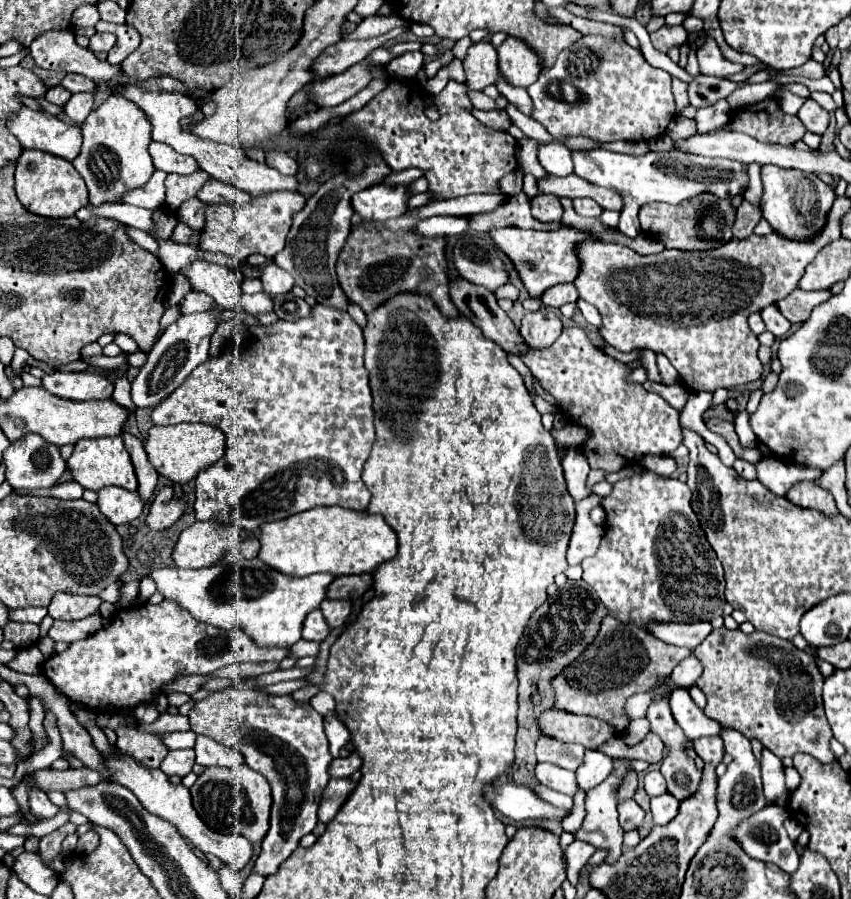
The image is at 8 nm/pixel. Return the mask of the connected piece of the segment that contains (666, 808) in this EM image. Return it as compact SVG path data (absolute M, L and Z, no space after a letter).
M669 793L651 799L651 813L653 813L655 825L669 823L677 815L677 811L679 811L679 801Z

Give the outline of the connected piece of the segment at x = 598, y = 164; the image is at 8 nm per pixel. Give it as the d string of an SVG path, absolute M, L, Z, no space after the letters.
M605 149L585 151L585 153L573 153L573 165L575 173L581 179L587 179L589 183L615 189L621 193L625 201L625 209L621 213L619 231L627 237L639 235L639 207L663 201L677 205L681 201L689 201L701 193L711 193L719 199L733 199L747 191L749 187L749 167L731 159L711 159L711 157L699 157L699 155L685 155L681 151L651 151L641 157L625 155L625 153L613 153Z

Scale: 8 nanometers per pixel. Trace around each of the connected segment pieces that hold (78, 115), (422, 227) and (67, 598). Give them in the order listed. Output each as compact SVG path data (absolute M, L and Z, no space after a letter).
M81 91L81 93L71 95L67 105L63 107L71 121L81 125L87 119L87 115L91 113L91 107L93 107L93 95L95 95L95 91Z
M445 215L429 217L417 225L417 229L429 237L433 237L433 235L459 235L465 231L465 227L467 227L467 217L445 217Z
M57 593L49 605L49 615L61 621L77 621L89 615L95 615L103 599L99 597L81 597L71 593Z

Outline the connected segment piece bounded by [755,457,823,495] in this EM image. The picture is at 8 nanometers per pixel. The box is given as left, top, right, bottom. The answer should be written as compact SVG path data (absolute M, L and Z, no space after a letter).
M765 457L755 467L757 467L757 479L767 489L771 489L775 495L785 495L789 491L789 487L797 481L815 481L823 475L823 471L799 469L781 459L775 459L775 457Z

